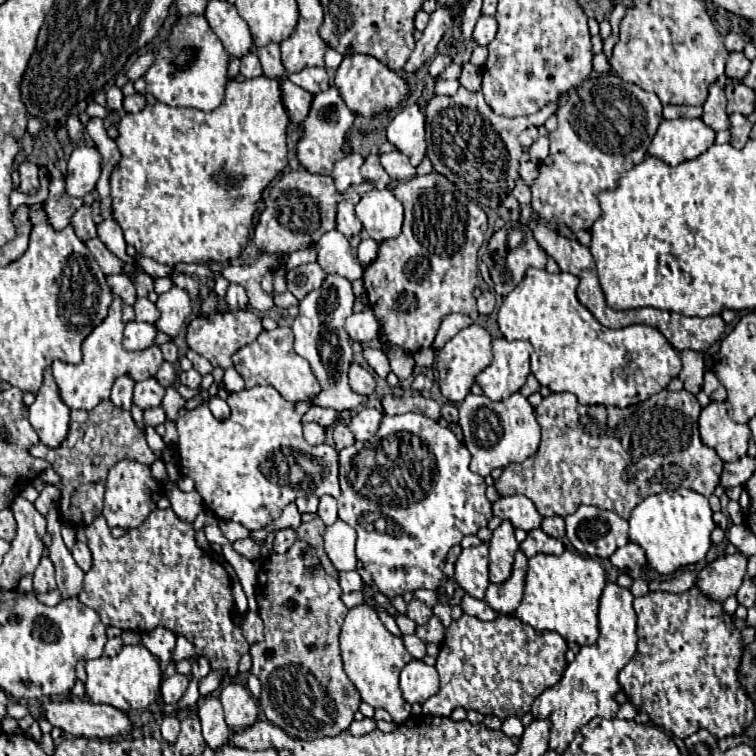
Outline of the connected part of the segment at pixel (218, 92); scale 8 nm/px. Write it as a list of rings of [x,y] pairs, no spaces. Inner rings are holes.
[[[188,16],[188,18],[178,18],[176,26],[172,28],[170,38],[162,44],[154,64],[146,72],[146,84],[148,92],[156,96],[156,100],[166,102],[170,106],[192,106],[200,110],[214,110],[220,106],[224,98],[224,86],[228,82],[228,54],[218,40],[218,36],[212,32],[204,16]],[[182,46],[192,46],[196,50],[196,58],[188,66],[188,70],[178,72],[170,60],[180,52]]]

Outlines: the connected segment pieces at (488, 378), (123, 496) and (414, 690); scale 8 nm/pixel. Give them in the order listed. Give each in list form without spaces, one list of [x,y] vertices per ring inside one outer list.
[[[506,338],[492,340],[492,364],[476,376],[476,384],[494,402],[518,392],[531,373],[533,351],[530,342],[508,342]]]
[[[122,460],[108,472],[102,516],[106,518],[110,528],[116,528],[116,526],[124,528],[124,530],[138,528],[146,520],[146,516],[156,508],[158,494],[154,494],[154,492],[158,492],[160,488],[162,488],[162,484],[152,478],[148,466],[134,462],[134,460]]]
[[[410,660],[400,672],[400,690],[406,702],[424,704],[440,688],[438,672],[422,660]]]

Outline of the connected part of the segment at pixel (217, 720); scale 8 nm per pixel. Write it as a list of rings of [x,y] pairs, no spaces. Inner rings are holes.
[[[216,696],[204,698],[204,704],[200,704],[200,708],[198,708],[198,716],[202,722],[202,736],[204,736],[206,744],[214,752],[218,748],[226,746],[230,740],[230,730],[224,722],[224,712],[222,712],[220,700]]]

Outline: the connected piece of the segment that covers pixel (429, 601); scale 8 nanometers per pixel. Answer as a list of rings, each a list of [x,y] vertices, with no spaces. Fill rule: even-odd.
[[[416,590],[416,592],[414,592],[414,598],[416,598],[416,600],[422,600],[422,602],[424,602],[426,606],[430,606],[430,608],[434,608],[436,602],[438,602],[438,596],[436,596],[434,590]]]

